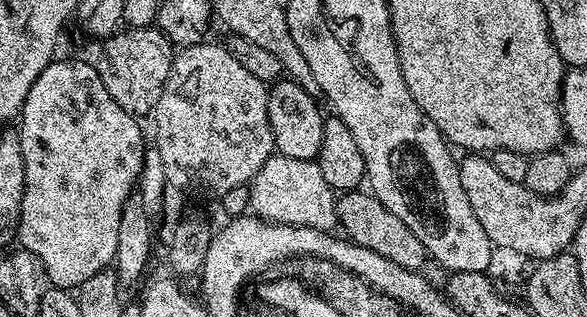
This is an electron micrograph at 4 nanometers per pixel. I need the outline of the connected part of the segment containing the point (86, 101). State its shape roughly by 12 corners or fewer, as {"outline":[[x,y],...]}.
{"outline":[[51,62],[17,123],[17,243],[56,288],[108,270],[140,120]]}

